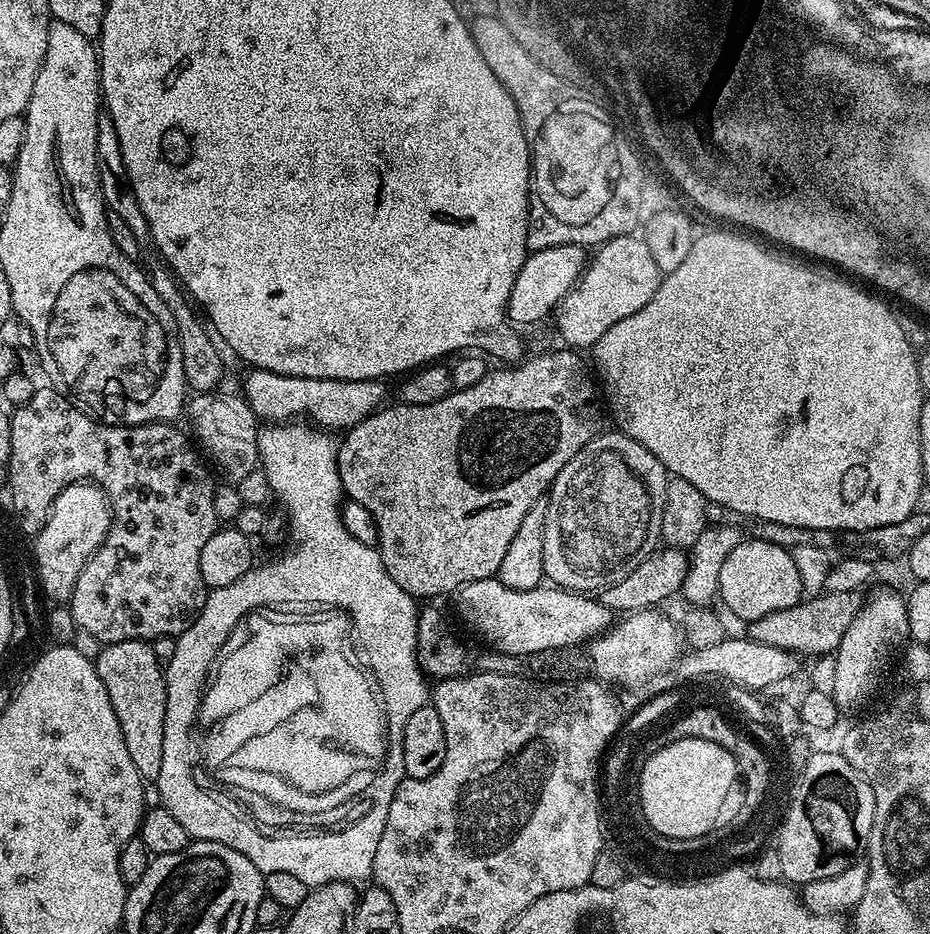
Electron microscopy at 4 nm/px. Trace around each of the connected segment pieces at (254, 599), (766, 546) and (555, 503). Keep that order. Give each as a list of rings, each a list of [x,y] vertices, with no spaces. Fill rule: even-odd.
[[[276,422],[265,427],[259,433],[259,463],[272,487],[273,497],[282,505],[288,517],[290,536],[297,540],[296,548],[289,550],[285,556],[277,558],[273,564],[254,566],[238,582],[230,582],[230,586],[211,589],[198,614],[198,618],[189,628],[175,637],[174,658],[164,668],[166,682],[166,726],[162,734],[162,771],[154,782],[161,794],[162,806],[182,822],[192,840],[206,842],[222,842],[222,846],[230,846],[230,850],[238,850],[238,854],[246,854],[250,862],[259,872],[282,870],[285,874],[294,874],[301,882],[306,882],[309,889],[320,888],[330,882],[346,880],[361,882],[368,880],[374,866],[374,850],[378,850],[378,838],[382,838],[382,830],[386,822],[386,814],[390,810],[390,802],[394,798],[394,790],[399,786],[404,775],[404,755],[402,754],[402,738],[406,730],[406,722],[410,722],[410,714],[429,703],[430,684],[420,667],[416,646],[417,601],[390,574],[386,574],[386,566],[382,562],[379,551],[370,546],[362,546],[350,535],[350,530],[340,517],[344,486],[338,474],[338,440],[331,431],[309,426],[304,422]],[[188,748],[264,748],[264,758],[270,762],[256,762],[258,770],[266,770],[266,776],[278,780],[278,788],[290,786],[290,838],[268,840],[260,838],[250,826],[230,816],[228,810],[212,802],[208,794],[194,786],[190,776],[190,750]],[[322,814],[336,834],[326,838],[314,838],[314,816]]]
[[[741,539],[734,550],[722,562],[722,574],[718,574],[720,591],[718,598],[743,622],[764,618],[778,610],[786,610],[802,600],[805,595],[798,566],[794,566],[791,551],[768,540]]]
[[[619,430],[611,431],[597,434],[579,454],[570,458],[570,462],[566,462],[566,466],[562,466],[558,478],[552,483],[546,496],[548,517],[546,518],[546,538],[544,539],[544,574],[555,587],[566,588],[570,592],[596,594],[611,584],[622,582],[622,578],[626,578],[626,574],[632,573],[633,570],[638,570],[638,566],[642,566],[642,562],[646,562],[648,555],[656,551],[661,543],[662,510],[666,502],[666,486],[670,479],[670,473],[667,468],[662,466],[662,462],[658,462],[658,458],[654,458],[654,454],[650,454],[650,450],[646,450],[646,446],[634,442],[634,438],[624,435]]]

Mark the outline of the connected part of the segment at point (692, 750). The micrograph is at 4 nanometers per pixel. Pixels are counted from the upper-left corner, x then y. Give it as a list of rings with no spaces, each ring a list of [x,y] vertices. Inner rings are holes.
[[[682,738],[678,742],[670,742],[664,752],[648,764],[643,775],[644,807],[649,820],[661,832],[671,833],[674,839],[694,839],[706,835],[716,827],[715,818],[726,794],[730,794],[732,776],[732,759],[726,748],[714,742],[702,742],[702,738]]]

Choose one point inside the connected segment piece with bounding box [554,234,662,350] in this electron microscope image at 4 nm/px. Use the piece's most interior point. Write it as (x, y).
(622, 277)

